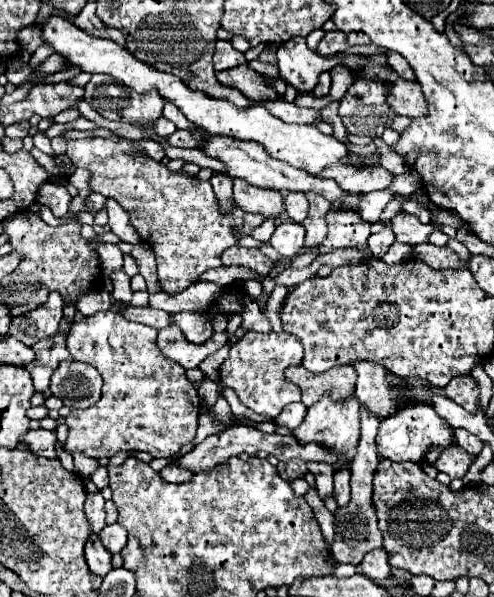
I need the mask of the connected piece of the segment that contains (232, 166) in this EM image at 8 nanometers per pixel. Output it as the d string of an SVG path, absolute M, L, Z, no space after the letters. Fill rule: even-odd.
M193 128L191 134L203 140L203 146L199 150L205 156L219 160L227 168L227 174L233 178L243 178L249 184L255 184L259 188L319 194L325 200L329 200L331 204L341 202L347 208L359 208L359 204L361 204L363 194L351 194L351 192L343 190L339 184L335 184L335 180L325 180L325 178L313 176L309 172L301 172L301 168L293 168L291 164L285 164L283 160L273 160L273 156L269 156L269 152L265 152L265 148L261 148L261 144L249 144L249 140L229 140L229 136L205 136L205 132L201 132L201 128Z

